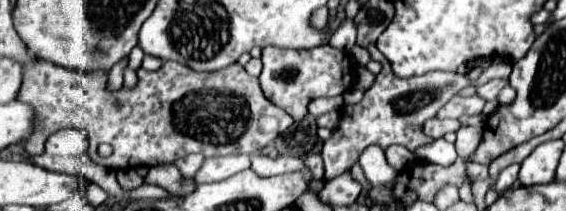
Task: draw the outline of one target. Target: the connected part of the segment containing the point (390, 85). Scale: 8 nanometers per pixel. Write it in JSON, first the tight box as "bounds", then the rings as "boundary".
{"bounds":[322,44,468,180],"boundary":[[[372,44],[368,50],[372,60],[382,64],[382,72],[376,76],[370,90],[366,90],[364,98],[356,106],[344,106],[342,108],[342,120],[332,130],[332,136],[324,140],[322,158],[326,168],[326,180],[336,178],[350,170],[364,148],[370,144],[378,144],[382,148],[388,148],[392,144],[406,146],[408,150],[416,150],[418,146],[426,144],[430,138],[422,134],[422,124],[428,118],[434,118],[436,112],[464,86],[468,86],[468,78],[458,72],[428,72],[422,76],[414,76],[410,80],[402,80],[392,74],[392,68],[388,60],[378,52],[378,48]]]}

